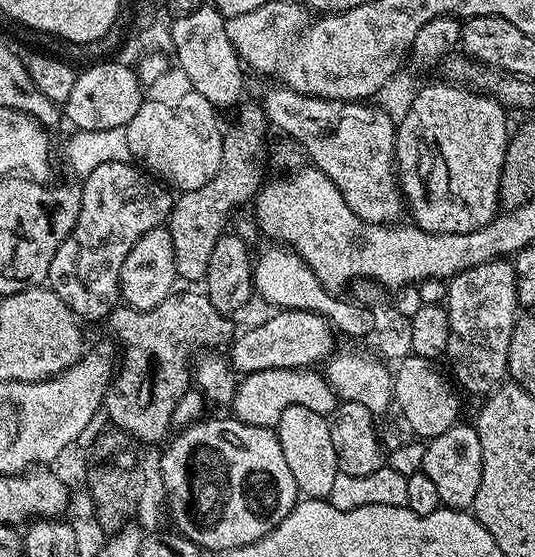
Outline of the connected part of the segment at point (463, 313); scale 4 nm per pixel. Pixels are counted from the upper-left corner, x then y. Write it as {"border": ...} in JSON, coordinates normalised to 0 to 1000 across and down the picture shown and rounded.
{"border":[[[942,463],[897,472],[849,494],[836,513],[828,542],[839,578],[832,645],[843,652],[845,679],[862,698],[908,711],[936,691],[950,668],[955,598],[970,564],[959,474]]]}

